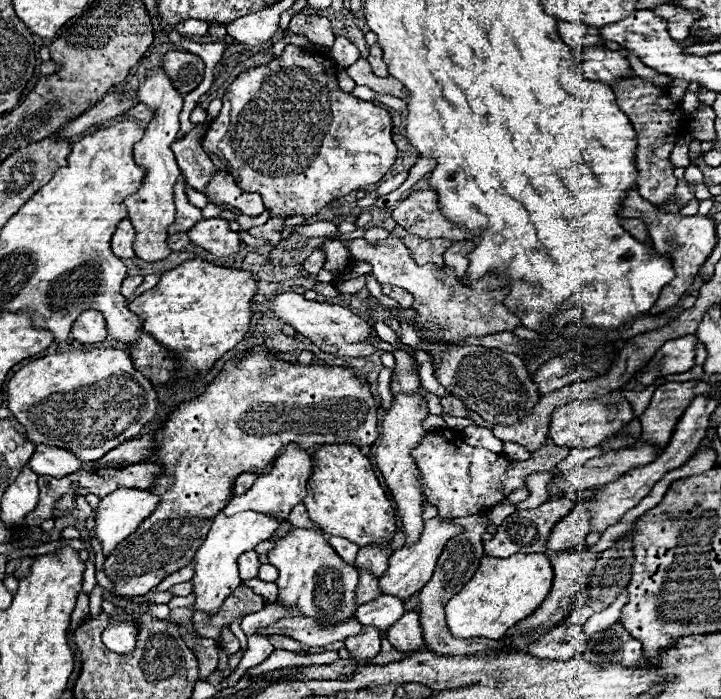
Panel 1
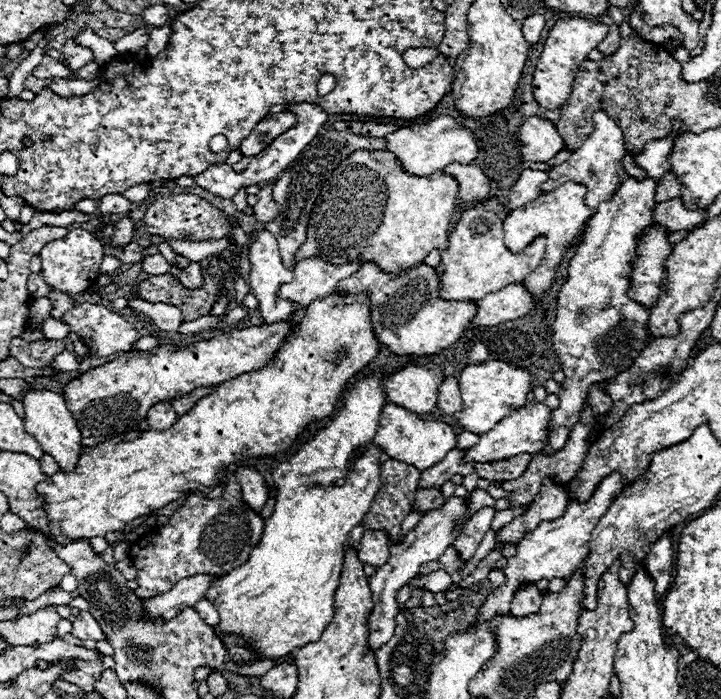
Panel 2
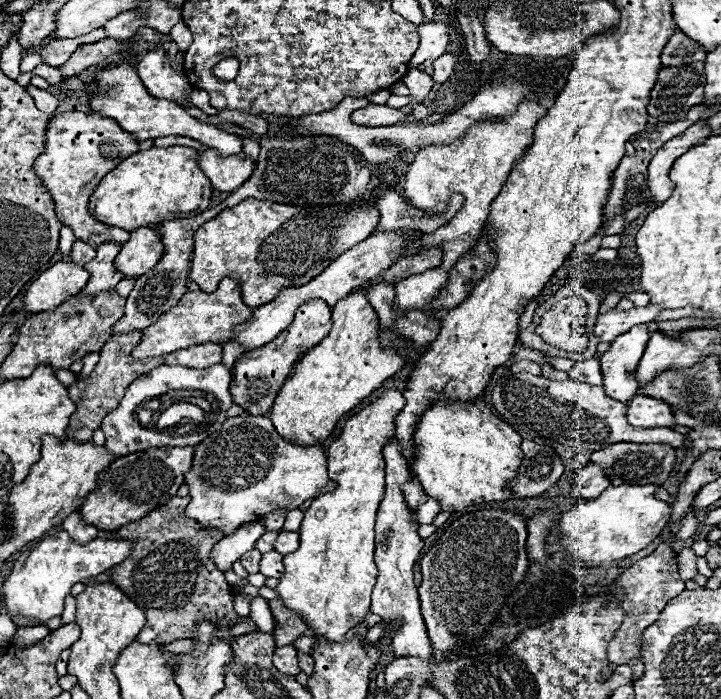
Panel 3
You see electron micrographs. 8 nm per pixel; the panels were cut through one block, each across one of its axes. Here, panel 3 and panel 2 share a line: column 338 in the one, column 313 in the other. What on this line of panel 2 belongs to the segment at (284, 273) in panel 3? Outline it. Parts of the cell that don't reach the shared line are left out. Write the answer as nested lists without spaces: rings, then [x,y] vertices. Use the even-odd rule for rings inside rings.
[[[356,150],[352,152],[346,160],[340,162],[340,166],[336,168],[336,172],[330,174],[330,178],[324,182],[322,190],[320,190],[320,196],[316,200],[316,206],[310,214],[310,220],[308,220],[308,232],[306,232],[306,242],[298,248],[296,252],[296,262],[302,260],[304,256],[320,256],[322,260],[328,260],[332,264],[346,264],[348,260],[356,260],[356,258],[362,258],[366,262],[376,262],[380,264],[380,268],[384,268],[384,272],[400,272],[400,270],[406,270],[406,268],[412,268],[414,264],[420,264],[430,250],[438,248],[438,250],[446,250],[448,248],[448,230],[450,230],[450,216],[452,216],[452,210],[454,210],[454,204],[456,204],[456,194],[458,194],[458,182],[454,180],[454,176],[448,176],[444,172],[436,172],[436,174],[430,174],[430,176],[410,176],[404,172],[400,160],[394,156],[394,152],[390,150]]]

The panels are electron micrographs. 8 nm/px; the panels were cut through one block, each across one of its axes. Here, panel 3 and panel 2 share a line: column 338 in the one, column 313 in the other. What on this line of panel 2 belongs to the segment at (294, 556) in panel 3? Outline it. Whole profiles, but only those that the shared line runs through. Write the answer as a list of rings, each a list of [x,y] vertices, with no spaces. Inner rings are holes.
[[[376,370],[372,376],[360,378],[356,384],[352,384],[350,388],[344,390],[342,400],[340,400],[340,406],[338,406],[338,412],[330,418],[330,422],[328,422],[322,430],[318,430],[318,432],[314,434],[314,438],[310,438],[308,442],[304,442],[304,444],[300,446],[300,450],[298,450],[290,460],[282,462],[282,464],[272,472],[272,474],[274,474],[274,482],[276,482],[276,486],[278,486],[278,492],[276,492],[276,506],[274,506],[274,514],[266,520],[266,526],[264,526],[260,544],[252,550],[252,556],[250,556],[250,560],[248,560],[246,564],[242,564],[240,568],[234,568],[234,570],[232,570],[228,576],[224,576],[224,578],[214,578],[214,580],[210,582],[208,592],[206,592],[206,598],[212,600],[212,604],[214,604],[216,610],[220,612],[220,624],[218,624],[218,628],[216,628],[218,636],[224,636],[224,634],[238,634],[238,636],[242,638],[242,644],[254,646],[254,650],[260,654],[260,658],[266,660],[266,658],[280,658],[280,656],[284,656],[284,654],[288,654],[288,652],[292,652],[292,650],[296,650],[296,648],[300,648],[300,646],[304,646],[304,644],[308,644],[308,642],[316,642],[318,636],[322,634],[322,630],[332,622],[332,618],[334,618],[334,592],[336,592],[336,588],[338,588],[340,572],[342,572],[344,564],[344,544],[346,544],[346,540],[348,540],[350,530],[368,514],[368,510],[370,510],[370,506],[372,506],[372,500],[374,500],[374,496],[380,492],[380,486],[382,486],[382,476],[380,476],[380,452],[382,452],[382,450],[376,448],[376,446],[372,446],[372,438],[374,438],[374,434],[376,434],[378,426],[380,426],[380,412],[382,412],[382,408],[384,408],[386,402],[388,402],[388,396],[386,396],[386,392],[384,392],[384,388],[382,388],[382,372],[380,372],[380,370]],[[364,446],[366,446],[366,450],[364,450],[358,458],[354,458],[354,464],[352,464],[352,466],[348,466],[348,462],[352,460],[352,452],[356,452],[356,450],[360,450],[360,448],[364,448]],[[336,480],[344,480],[344,486],[336,486]]]

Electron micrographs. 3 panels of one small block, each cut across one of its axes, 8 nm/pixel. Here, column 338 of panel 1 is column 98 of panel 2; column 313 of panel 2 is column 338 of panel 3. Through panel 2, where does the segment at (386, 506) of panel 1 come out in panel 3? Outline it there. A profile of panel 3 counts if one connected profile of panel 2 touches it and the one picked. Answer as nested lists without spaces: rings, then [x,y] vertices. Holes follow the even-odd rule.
[[[362,288],[332,308],[332,322],[330,334],[296,362],[270,410],[270,420],[286,442],[300,446],[324,442],[346,412],[404,366],[404,358],[400,358],[394,348],[380,348],[380,322]]]

